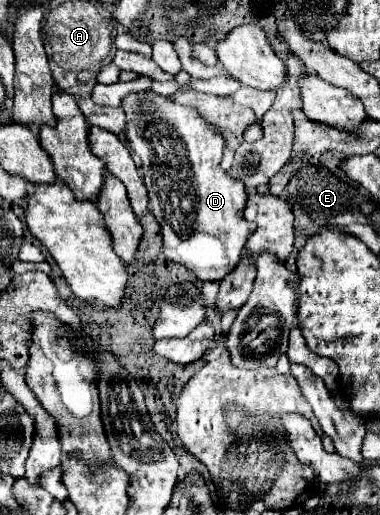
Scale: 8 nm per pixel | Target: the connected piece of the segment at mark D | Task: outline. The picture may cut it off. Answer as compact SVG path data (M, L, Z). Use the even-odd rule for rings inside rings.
M152 89L132 91L122 99L122 111L126 115L124 137L134 155L140 159L140 169L144 175L146 189L150 193L150 211L162 227L164 255L174 263L184 265L194 271L202 281L224 279L240 261L240 253L248 237L256 231L254 223L242 217L244 203L248 199L244 183L228 175L220 163L224 155L224 135L208 123L194 107L184 107L170 97L162 97Z

